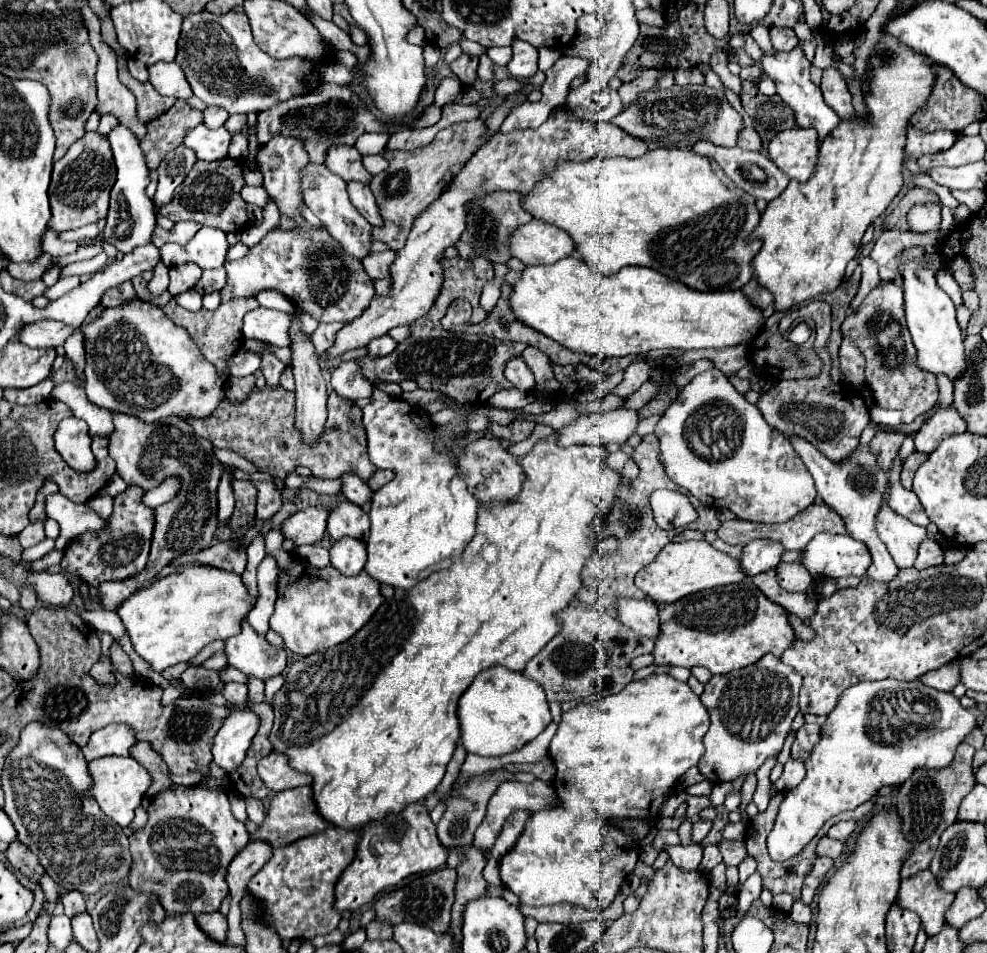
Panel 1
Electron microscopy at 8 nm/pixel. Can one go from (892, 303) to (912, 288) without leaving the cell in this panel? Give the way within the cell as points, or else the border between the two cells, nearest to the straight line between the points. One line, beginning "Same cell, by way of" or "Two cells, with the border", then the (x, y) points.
Two cells, with the border (900, 282), (904, 294), (904, 311), (907, 326), (909, 327), (910, 337), (912, 338), (914, 349), (917, 349), (918, 369), (923, 369), (932, 373)

